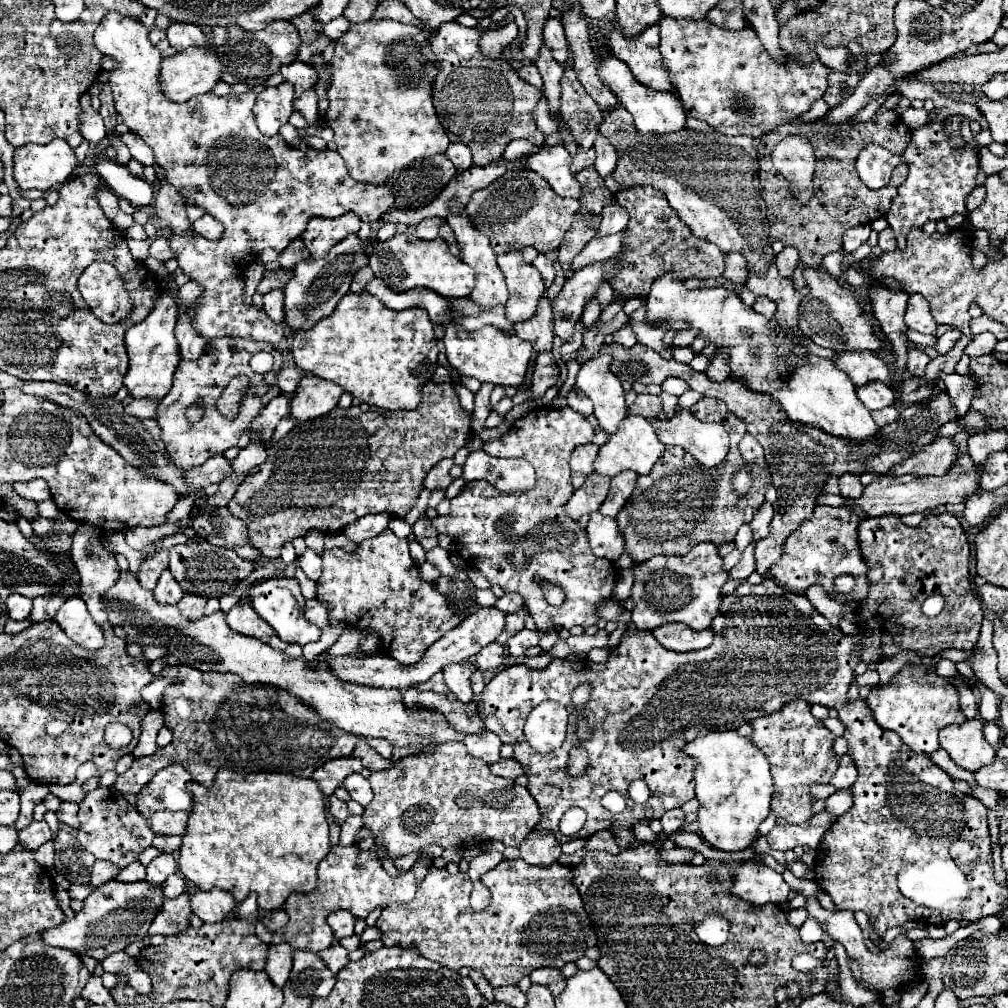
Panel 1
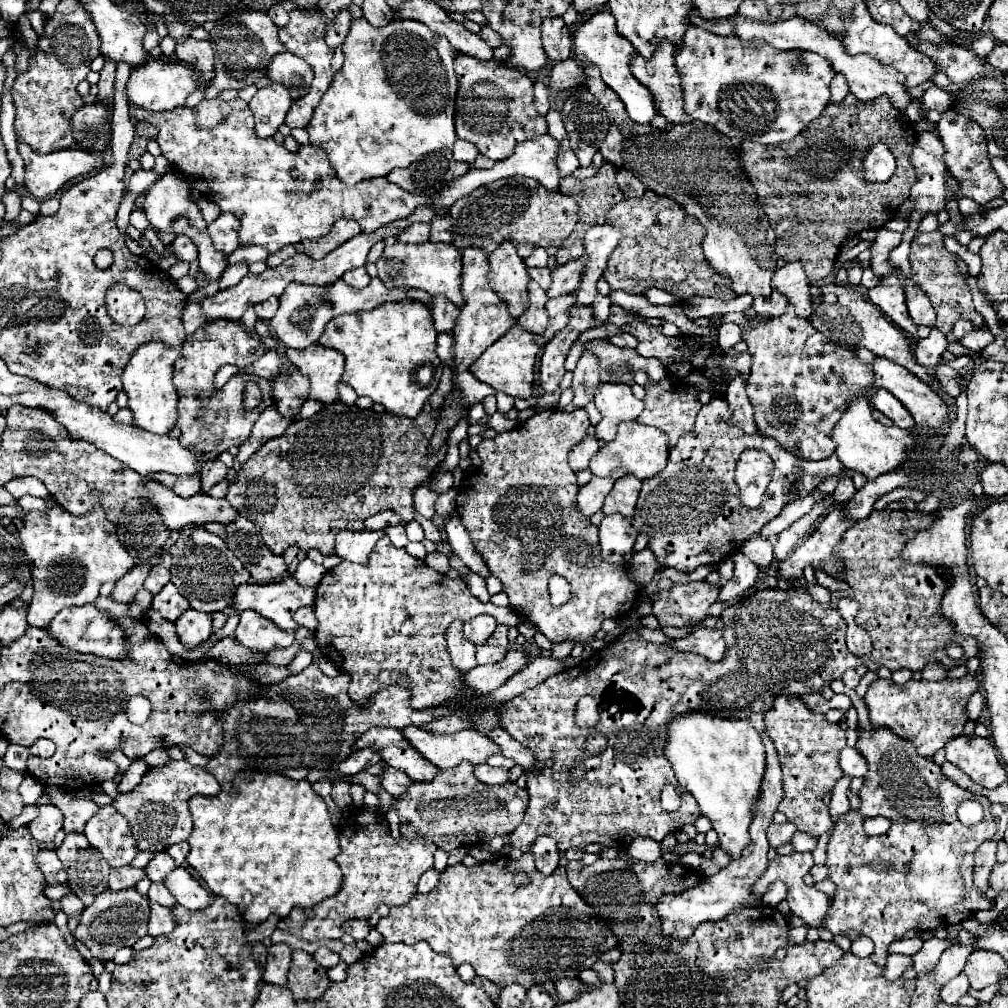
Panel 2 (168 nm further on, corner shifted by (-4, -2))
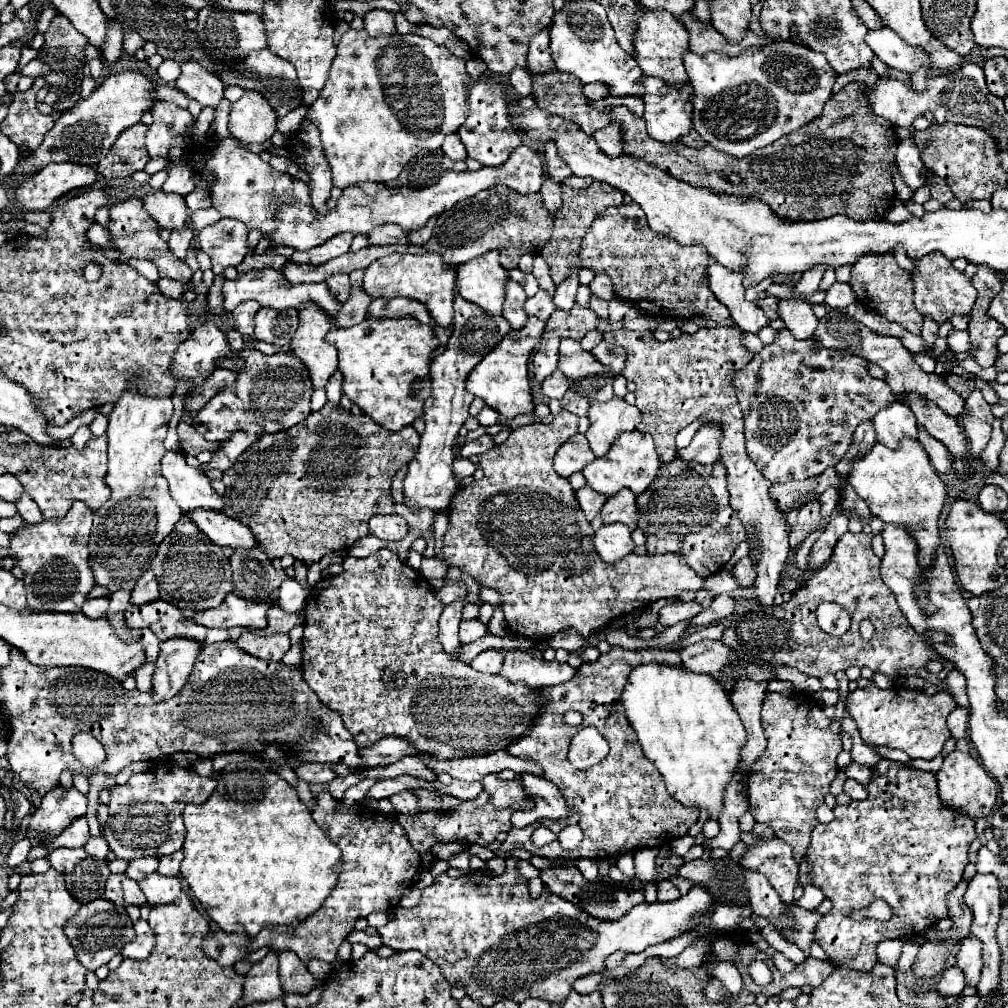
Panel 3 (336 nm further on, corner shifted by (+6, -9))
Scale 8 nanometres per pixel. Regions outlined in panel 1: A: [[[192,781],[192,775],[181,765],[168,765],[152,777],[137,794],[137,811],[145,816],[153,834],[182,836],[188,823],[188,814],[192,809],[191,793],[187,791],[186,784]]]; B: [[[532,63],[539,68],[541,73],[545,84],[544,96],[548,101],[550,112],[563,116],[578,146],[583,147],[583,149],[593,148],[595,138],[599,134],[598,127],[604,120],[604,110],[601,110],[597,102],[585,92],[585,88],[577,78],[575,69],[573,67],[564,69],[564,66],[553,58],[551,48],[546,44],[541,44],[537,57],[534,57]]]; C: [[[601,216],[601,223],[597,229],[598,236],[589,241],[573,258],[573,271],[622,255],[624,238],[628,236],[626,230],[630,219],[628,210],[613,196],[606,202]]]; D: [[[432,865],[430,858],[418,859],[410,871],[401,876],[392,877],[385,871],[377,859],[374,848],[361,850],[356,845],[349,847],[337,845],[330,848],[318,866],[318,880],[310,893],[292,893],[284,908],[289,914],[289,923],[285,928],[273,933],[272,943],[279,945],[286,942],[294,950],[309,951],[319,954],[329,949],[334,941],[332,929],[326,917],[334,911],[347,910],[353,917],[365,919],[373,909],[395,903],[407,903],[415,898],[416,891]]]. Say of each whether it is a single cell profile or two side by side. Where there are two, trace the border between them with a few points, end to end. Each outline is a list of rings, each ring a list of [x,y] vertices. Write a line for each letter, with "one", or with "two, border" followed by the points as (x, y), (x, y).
A: one
B: two, border (564, 69), (559, 80), (559, 112)
C: two, border (625, 230), (622, 229), (612, 234), (598, 236)
D: one

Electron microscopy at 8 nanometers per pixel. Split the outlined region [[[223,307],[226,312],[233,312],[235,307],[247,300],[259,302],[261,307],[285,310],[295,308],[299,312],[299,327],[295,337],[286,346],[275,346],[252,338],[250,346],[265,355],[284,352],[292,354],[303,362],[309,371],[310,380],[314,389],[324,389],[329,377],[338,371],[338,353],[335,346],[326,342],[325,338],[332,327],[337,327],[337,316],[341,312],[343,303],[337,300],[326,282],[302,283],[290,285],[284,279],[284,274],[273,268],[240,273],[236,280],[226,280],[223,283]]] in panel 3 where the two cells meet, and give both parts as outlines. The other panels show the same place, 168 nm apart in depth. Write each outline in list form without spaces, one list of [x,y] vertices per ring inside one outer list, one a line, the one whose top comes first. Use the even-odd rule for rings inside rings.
[[[273,268],[240,273],[236,280],[226,280],[223,283],[223,307],[226,312],[233,312],[235,307],[247,300],[259,302],[261,307],[285,310],[286,308],[301,309],[305,305],[316,305],[327,314],[332,327],[337,327],[337,316],[341,312],[343,303],[337,300],[326,282],[302,283],[300,285],[290,285],[284,279],[284,274]]]
[[[305,305],[301,307],[301,309],[298,309],[298,312],[299,327],[297,327],[295,337],[289,345],[275,346],[252,338],[250,346],[265,355],[273,355],[280,352],[292,354],[295,358],[301,360],[304,366],[307,367],[313,388],[324,389],[329,377],[333,375],[335,371],[338,371],[337,350],[335,346],[332,346],[332,344],[329,344],[325,340],[327,333],[332,329],[331,321],[329,321],[327,314],[316,305]]]

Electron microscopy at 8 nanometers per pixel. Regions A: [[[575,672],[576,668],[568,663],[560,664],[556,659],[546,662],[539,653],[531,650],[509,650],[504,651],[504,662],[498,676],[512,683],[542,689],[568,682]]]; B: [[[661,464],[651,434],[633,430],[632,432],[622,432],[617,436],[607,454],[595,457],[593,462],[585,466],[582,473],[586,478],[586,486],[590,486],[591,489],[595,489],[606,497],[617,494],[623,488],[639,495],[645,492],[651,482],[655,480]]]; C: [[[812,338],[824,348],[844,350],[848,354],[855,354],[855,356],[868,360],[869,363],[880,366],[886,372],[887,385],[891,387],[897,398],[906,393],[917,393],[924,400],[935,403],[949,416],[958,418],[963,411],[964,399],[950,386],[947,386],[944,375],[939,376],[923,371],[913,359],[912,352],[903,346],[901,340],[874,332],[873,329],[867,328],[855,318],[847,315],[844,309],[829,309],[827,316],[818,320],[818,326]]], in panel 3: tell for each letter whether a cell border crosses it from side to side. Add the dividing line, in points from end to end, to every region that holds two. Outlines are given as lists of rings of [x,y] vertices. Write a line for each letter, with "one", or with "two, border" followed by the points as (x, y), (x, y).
A: one
B: one
C: one

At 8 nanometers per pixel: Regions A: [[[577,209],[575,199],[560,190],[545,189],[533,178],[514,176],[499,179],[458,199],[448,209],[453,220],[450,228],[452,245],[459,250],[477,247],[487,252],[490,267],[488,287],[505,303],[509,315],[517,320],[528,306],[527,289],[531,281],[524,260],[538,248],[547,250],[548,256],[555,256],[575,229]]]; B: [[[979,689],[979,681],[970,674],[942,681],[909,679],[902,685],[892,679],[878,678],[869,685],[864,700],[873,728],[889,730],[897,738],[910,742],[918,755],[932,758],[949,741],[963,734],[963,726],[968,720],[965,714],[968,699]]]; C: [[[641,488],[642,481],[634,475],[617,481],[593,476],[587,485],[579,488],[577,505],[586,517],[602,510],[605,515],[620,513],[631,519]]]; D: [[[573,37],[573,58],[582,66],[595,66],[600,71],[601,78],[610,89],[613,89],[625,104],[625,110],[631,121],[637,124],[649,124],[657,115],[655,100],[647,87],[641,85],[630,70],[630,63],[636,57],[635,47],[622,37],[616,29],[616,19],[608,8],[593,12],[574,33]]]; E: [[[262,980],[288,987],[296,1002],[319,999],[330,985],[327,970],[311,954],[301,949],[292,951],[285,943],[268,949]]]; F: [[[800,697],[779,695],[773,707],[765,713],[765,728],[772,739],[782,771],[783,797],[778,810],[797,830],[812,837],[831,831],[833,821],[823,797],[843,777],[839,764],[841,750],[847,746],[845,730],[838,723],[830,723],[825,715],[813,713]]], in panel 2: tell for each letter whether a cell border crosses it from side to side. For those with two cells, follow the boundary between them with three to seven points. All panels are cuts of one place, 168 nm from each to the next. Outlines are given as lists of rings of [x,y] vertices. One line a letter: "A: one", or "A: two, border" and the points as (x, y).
A: two, border (487, 254), (501, 242), (508, 240), (523, 260)
B: one
C: two, border (615, 481), (604, 497), (602, 509)
D: one
E: two, border (292, 951), (286, 972), (286, 985)
F: one

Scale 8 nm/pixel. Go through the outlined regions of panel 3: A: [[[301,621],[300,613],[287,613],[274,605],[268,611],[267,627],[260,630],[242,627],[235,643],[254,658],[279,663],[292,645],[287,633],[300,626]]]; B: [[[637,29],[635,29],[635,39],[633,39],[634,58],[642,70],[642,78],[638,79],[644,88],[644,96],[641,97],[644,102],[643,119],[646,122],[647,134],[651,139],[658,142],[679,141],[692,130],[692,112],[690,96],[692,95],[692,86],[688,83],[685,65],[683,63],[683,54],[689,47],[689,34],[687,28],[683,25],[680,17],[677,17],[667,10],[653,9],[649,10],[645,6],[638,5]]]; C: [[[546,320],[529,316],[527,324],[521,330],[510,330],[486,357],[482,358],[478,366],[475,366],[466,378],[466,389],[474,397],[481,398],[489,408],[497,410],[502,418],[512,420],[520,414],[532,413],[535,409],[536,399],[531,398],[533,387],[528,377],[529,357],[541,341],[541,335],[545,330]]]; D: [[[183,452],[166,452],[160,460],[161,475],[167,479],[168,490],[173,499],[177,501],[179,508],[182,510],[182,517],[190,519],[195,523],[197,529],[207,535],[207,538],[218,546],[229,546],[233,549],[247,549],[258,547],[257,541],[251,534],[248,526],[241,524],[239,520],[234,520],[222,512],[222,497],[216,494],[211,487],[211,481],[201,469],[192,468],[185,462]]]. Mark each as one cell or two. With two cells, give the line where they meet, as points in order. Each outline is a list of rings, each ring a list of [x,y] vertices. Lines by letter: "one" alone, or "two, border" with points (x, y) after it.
A: two, border (259, 630), (261, 634), (271, 632), (286, 633)
B: two, border (642, 75), (660, 77), (675, 86), (687, 83)
C: one
D: two, border (221, 511), (196, 508), (182, 513)

